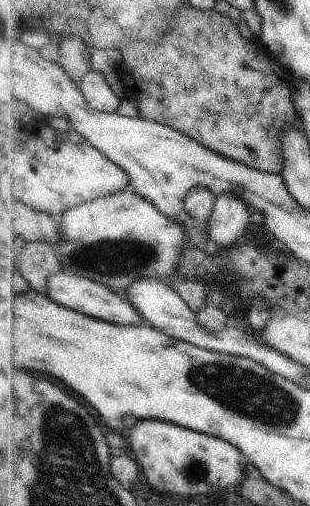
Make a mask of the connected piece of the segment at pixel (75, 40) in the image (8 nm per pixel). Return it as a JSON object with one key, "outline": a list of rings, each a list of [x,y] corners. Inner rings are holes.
{"outline":[[[77,35],[60,40],[60,43],[60,63],[73,76],[73,80],[76,80],[77,84],[81,84],[84,79],[83,76],[91,70],[93,50],[85,44],[83,38],[79,38]]]}

